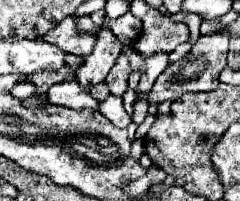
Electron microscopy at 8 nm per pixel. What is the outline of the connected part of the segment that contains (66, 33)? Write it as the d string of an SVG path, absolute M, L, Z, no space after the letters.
M67 16L57 28L49 30L49 34L43 34L37 38L41 42L49 42L57 46L65 54L75 54L75 56L89 56L93 52L93 46L97 38L93 34L79 34L77 32L77 18Z

